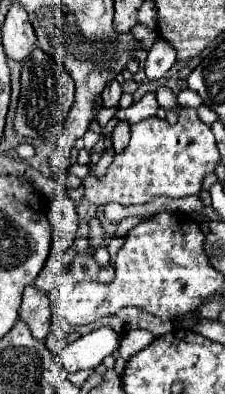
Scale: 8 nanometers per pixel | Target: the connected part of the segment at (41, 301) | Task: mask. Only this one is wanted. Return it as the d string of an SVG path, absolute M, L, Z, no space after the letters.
M28 285L24 289L22 307L20 307L20 321L24 321L34 339L46 341L52 325L52 309L48 305L48 295Z

